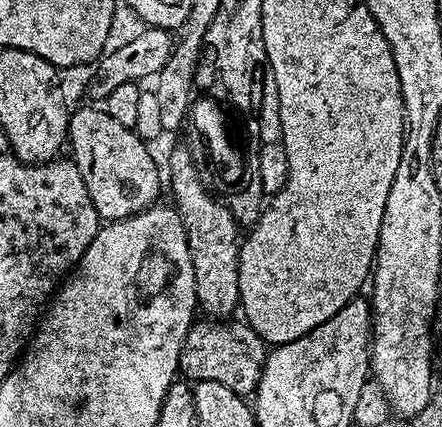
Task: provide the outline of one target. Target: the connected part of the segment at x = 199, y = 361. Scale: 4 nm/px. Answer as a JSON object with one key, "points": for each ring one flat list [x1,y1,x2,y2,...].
{"points":[[197,320,188,329,180,356,180,373,192,383,198,381,226,383,230,391,243,398,255,394,256,385,264,371,266,343,243,320,203,320]]}

